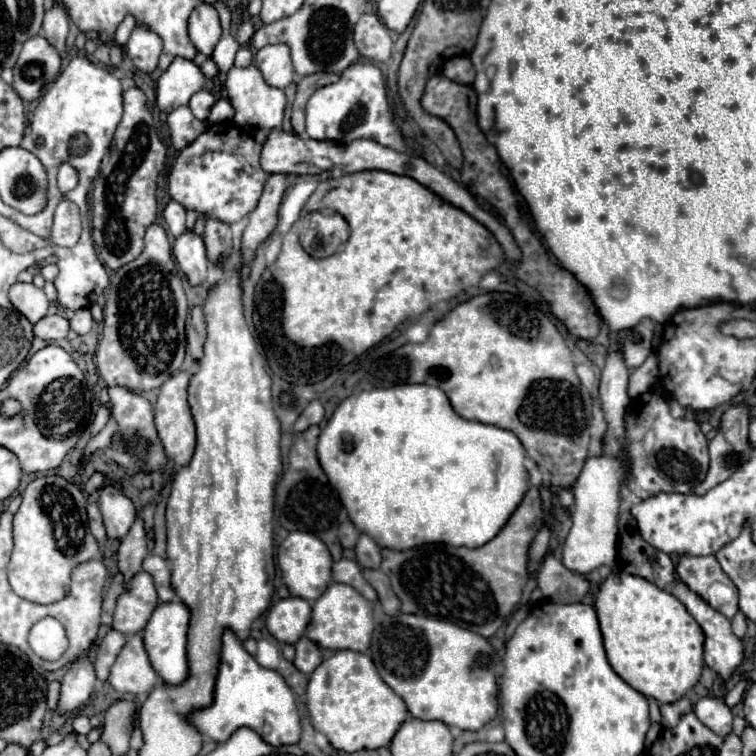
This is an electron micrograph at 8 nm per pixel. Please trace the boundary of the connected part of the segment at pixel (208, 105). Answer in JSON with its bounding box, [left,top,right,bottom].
[189,90,215,120]

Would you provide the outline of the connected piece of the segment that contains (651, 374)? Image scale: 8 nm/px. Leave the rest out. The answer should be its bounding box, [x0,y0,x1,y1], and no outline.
[629,354,659,398]

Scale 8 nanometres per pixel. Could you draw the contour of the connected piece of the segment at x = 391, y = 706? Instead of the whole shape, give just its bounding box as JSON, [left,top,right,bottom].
[307,650,407,754]

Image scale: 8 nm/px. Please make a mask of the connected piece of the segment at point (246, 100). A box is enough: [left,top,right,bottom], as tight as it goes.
[225,66,285,130]

